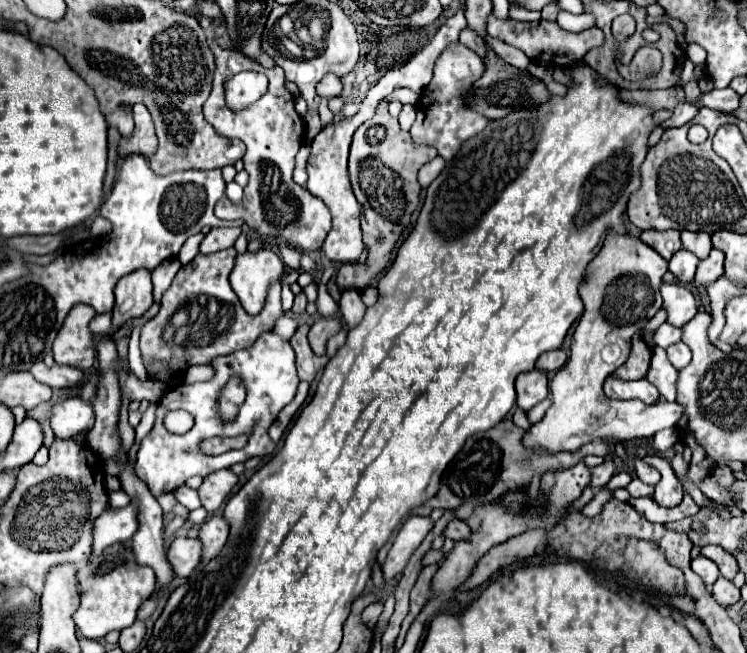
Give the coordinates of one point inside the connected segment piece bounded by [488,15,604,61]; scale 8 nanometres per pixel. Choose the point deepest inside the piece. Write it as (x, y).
(547, 37)

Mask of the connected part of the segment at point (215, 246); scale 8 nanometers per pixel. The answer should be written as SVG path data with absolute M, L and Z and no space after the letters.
M232 227L232 229L212 229L202 245L200 245L200 253L214 253L214 251L220 251L220 249L226 249L226 247L232 247L234 241L238 239L238 235L241 235L242 230L240 227Z

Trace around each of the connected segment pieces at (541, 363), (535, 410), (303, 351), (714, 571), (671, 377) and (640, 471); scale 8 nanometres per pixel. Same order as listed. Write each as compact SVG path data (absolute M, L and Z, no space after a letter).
M556 349L556 351L542 353L542 357L538 357L536 361L536 369L550 373L550 371L558 371L560 367L564 367L564 363L566 363L566 353L562 349Z
M548 397L548 399L544 399L542 403L538 403L536 407L532 407L526 415L528 415L528 421L534 425L534 423L538 423L542 417L544 417L544 413L546 413L546 409L550 407L550 403L552 403L552 399Z
M308 325L298 327L298 331L294 333L294 337L290 339L290 345L296 353L296 367L298 367L298 377L300 381L308 381L312 383L316 379L316 373L320 369L324 369L324 365L328 363L328 357L318 357L314 355L314 351L308 345Z
M702 555L696 557L696 559L692 559L692 571L694 571L696 575L700 575L702 581L704 581L708 587L712 587L714 581L720 577L720 571L718 571L716 563L710 561L710 559L706 559L706 557L702 557Z
M660 347L652 349L652 363L650 363L646 379L658 389L658 393L664 397L664 401L676 401L678 371L668 361L664 349L660 349Z
M632 457L634 459L634 465L636 465L636 477L640 479L640 481L644 481L646 485L656 485L658 481L660 481L660 473L656 471L656 469L652 469L652 467L648 467L640 457Z

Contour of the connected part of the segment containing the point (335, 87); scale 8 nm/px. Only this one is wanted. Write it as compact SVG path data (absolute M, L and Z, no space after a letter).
M326 75L318 85L316 85L316 93L324 99L332 99L338 97L342 93L342 81L336 75Z

